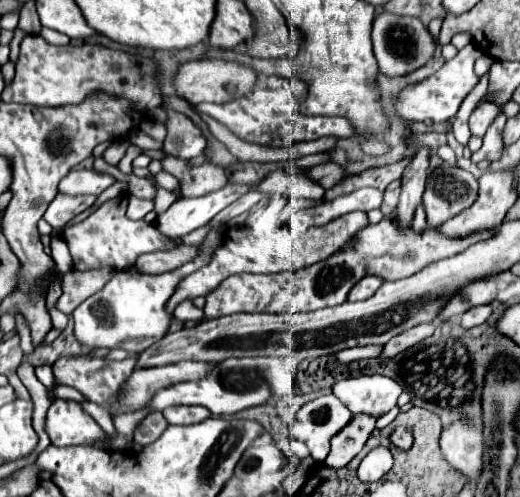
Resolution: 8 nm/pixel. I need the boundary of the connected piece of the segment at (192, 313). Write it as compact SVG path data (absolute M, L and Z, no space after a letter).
M184 300L174 310L173 316L179 321L201 320L204 318L203 309L191 304L191 300Z

